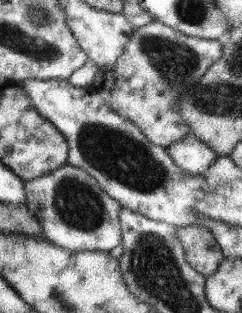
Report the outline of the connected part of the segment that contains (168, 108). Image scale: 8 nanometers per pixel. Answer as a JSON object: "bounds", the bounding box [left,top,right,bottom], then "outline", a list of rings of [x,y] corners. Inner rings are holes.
{"bounds":[107,20,224,148],"outline":[[[153,20],[148,25],[139,27],[125,45],[124,54],[119,57],[115,66],[112,67],[116,87],[108,92],[110,97],[107,102],[110,109],[122,118],[132,122],[148,138],[148,141],[160,147],[167,148],[172,143],[192,135],[190,127],[186,125],[186,121],[180,115],[181,111],[177,106],[176,99],[172,100],[171,98],[174,98],[176,94],[179,97],[179,93],[187,91],[190,85],[198,84],[200,78],[210,70],[210,67],[220,60],[223,48],[224,46],[218,40],[190,37],[164,25],[160,21]]]}

